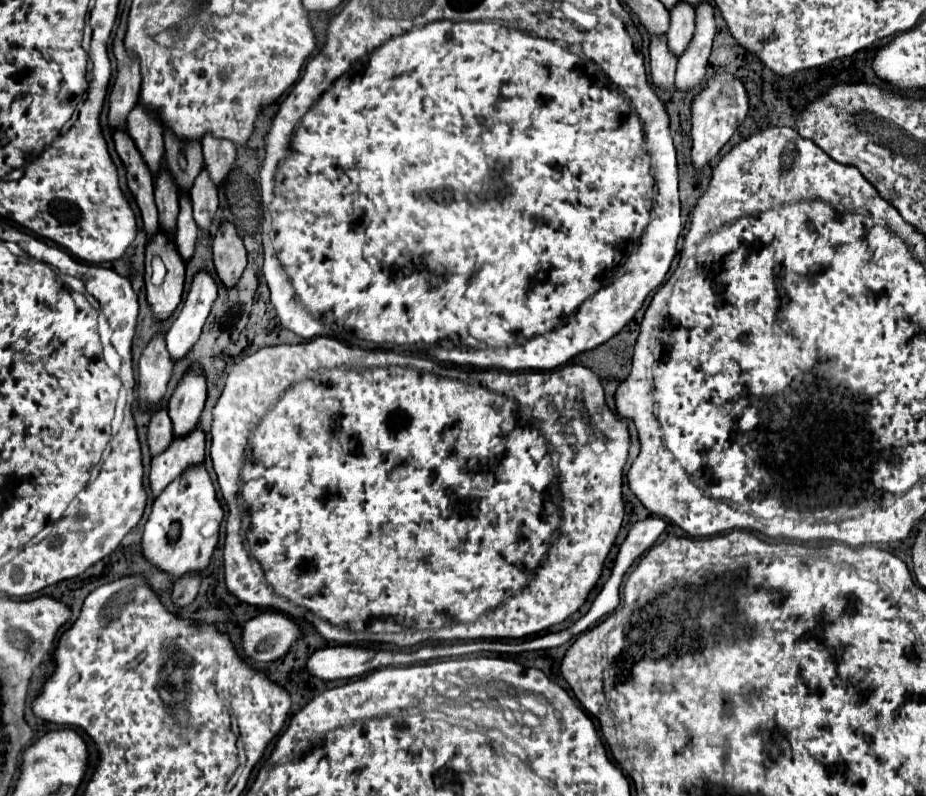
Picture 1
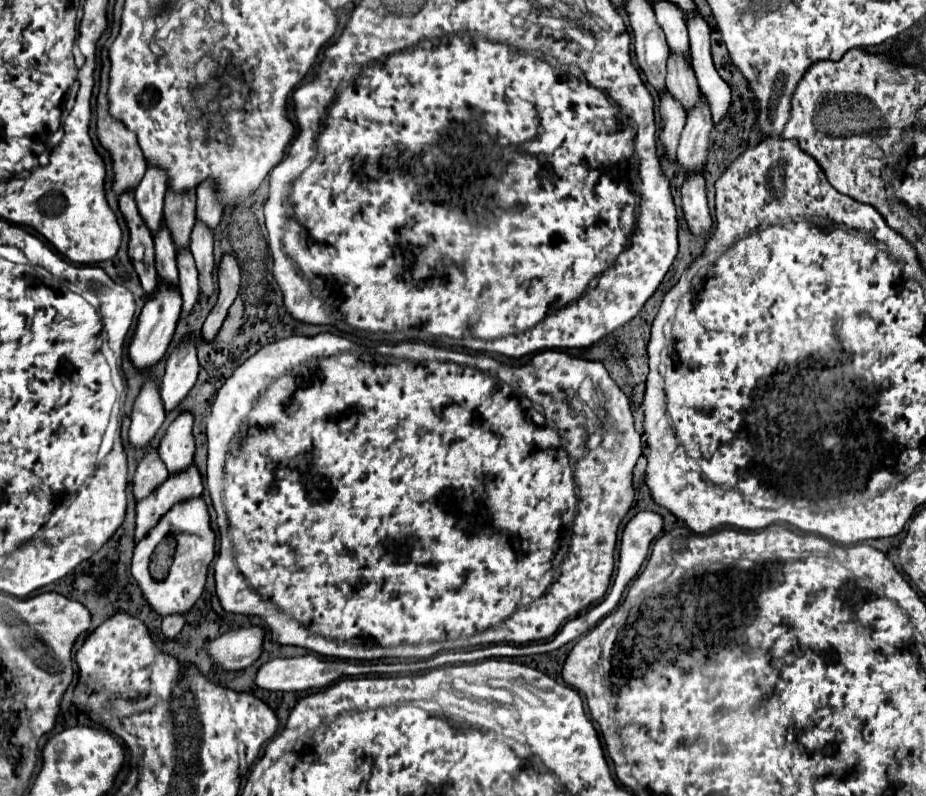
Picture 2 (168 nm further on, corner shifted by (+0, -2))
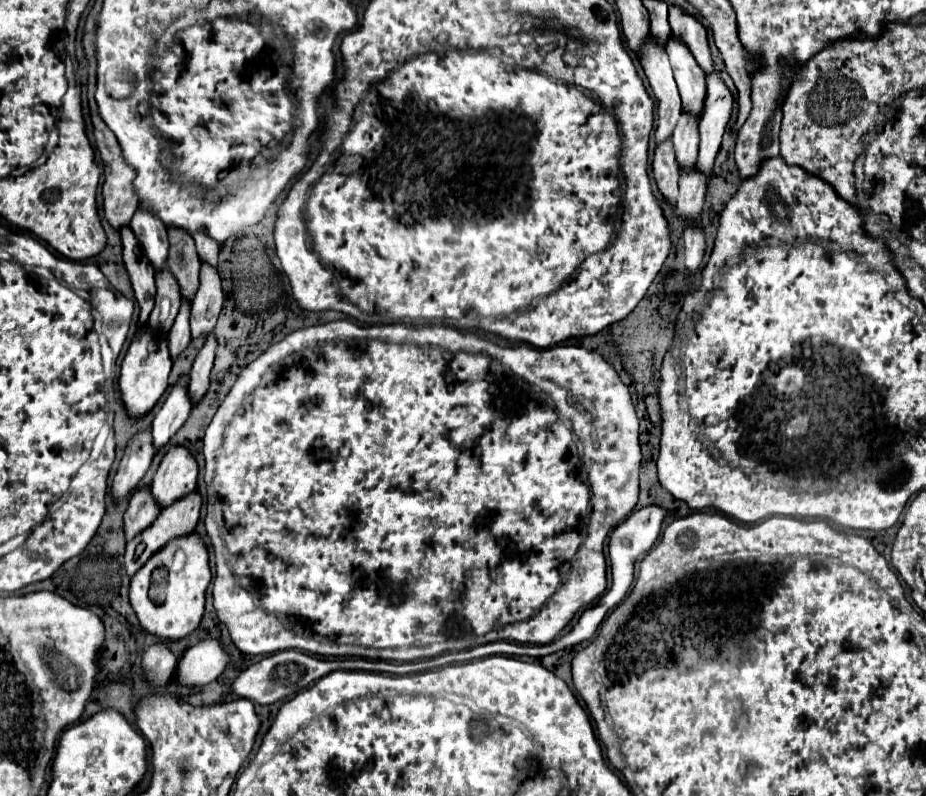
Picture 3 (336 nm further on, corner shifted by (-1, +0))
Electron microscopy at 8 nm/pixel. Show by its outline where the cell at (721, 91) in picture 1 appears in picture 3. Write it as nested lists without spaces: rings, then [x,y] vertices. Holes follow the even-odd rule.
[[[701,226],[695,230],[693,228],[685,230],[683,240],[685,240],[685,244],[683,244],[685,246],[685,272],[695,274],[701,266],[703,252],[705,252],[705,236],[703,236]]]

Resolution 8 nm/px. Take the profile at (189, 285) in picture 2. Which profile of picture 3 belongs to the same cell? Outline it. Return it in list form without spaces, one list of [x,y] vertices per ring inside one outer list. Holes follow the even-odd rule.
[[[181,304],[179,308],[179,314],[175,318],[175,324],[167,336],[167,348],[169,348],[169,354],[171,354],[171,360],[177,360],[189,346],[191,342],[191,334],[189,334],[189,308],[191,304]]]

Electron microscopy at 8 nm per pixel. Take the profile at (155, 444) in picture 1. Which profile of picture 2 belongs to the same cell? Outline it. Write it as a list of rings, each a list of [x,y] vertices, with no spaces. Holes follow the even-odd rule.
[[[158,448],[146,450],[142,462],[138,464],[136,476],[134,476],[134,496],[136,500],[148,496],[154,488],[158,488],[166,480],[166,464],[162,464],[162,458],[158,456]]]

